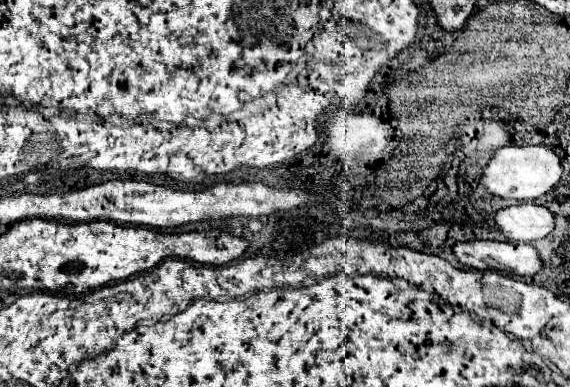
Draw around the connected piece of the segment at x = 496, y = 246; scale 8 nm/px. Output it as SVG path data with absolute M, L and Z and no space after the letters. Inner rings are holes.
M464 241L452 247L456 259L476 271L498 271L502 275L534 275L542 269L536 249L528 243L510 241Z

